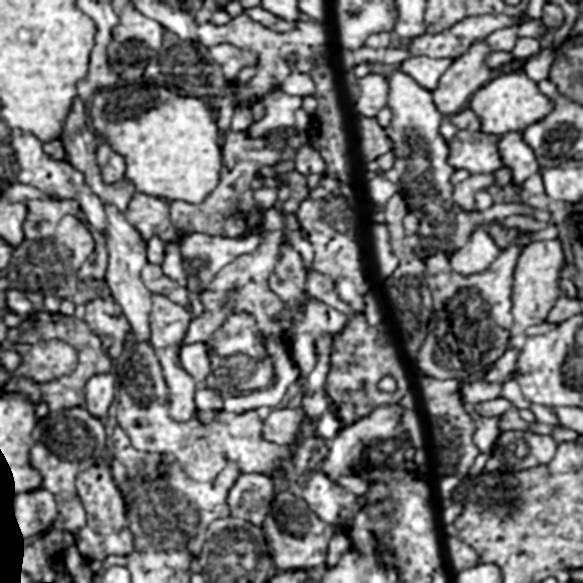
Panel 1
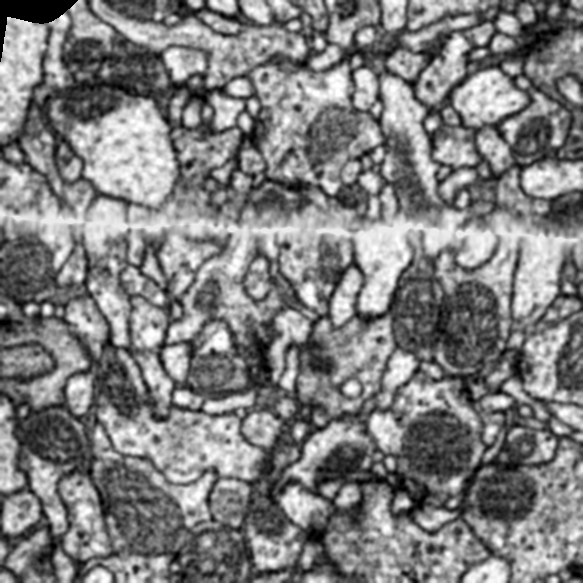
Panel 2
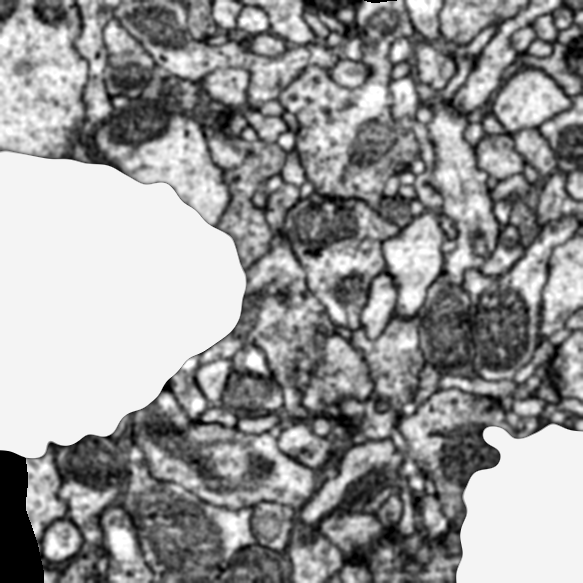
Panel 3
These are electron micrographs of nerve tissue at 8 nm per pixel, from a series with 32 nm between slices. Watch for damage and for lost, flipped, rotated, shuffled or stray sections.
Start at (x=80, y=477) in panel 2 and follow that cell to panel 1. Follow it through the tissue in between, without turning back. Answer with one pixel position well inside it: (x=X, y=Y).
(x=107, y=533)

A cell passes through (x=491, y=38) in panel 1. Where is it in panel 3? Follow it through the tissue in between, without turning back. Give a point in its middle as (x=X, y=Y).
(x=520, y=41)

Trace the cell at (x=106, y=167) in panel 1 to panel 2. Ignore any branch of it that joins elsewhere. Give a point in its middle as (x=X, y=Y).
(x=71, y=165)

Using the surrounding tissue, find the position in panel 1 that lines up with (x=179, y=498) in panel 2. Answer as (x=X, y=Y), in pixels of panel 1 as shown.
(x=200, y=495)

